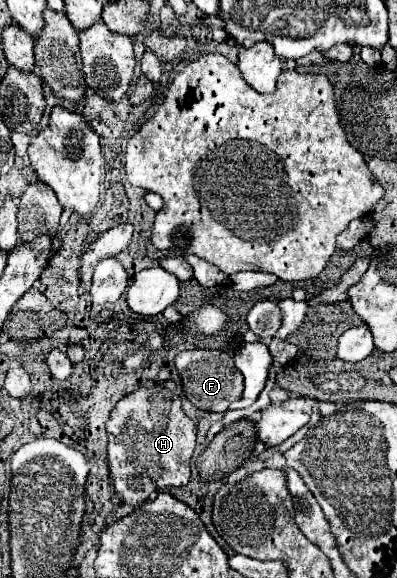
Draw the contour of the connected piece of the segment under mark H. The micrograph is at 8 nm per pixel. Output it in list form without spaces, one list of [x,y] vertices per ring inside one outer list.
[[[151,382],[123,396],[109,416],[107,438],[107,464],[123,504],[137,508],[153,490],[189,484],[189,460],[195,452],[197,426],[183,412],[181,398],[175,388],[169,388],[169,382]]]

